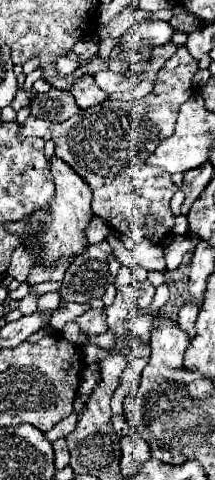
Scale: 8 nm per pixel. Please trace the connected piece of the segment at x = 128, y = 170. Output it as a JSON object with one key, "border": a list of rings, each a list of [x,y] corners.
{"border":[[[178,47],[178,51],[166,61],[166,65],[160,69],[154,89],[150,95],[138,99],[138,101],[104,101],[102,105],[94,105],[88,109],[82,109],[74,117],[70,117],[64,123],[50,123],[44,119],[28,117],[26,123],[20,127],[20,135],[28,137],[42,137],[42,139],[52,139],[56,143],[56,155],[62,157],[92,189],[92,211],[94,215],[102,217],[108,225],[122,233],[134,233],[150,239],[152,243],[162,243],[174,225],[174,217],[170,211],[170,199],[178,191],[178,185],[172,181],[170,173],[164,173],[162,169],[148,167],[146,159],[150,153],[154,153],[156,145],[170,137],[174,133],[174,123],[178,117],[178,107],[196,95],[196,85],[192,83],[192,75],[198,71],[198,61],[188,53],[186,47]]]}

